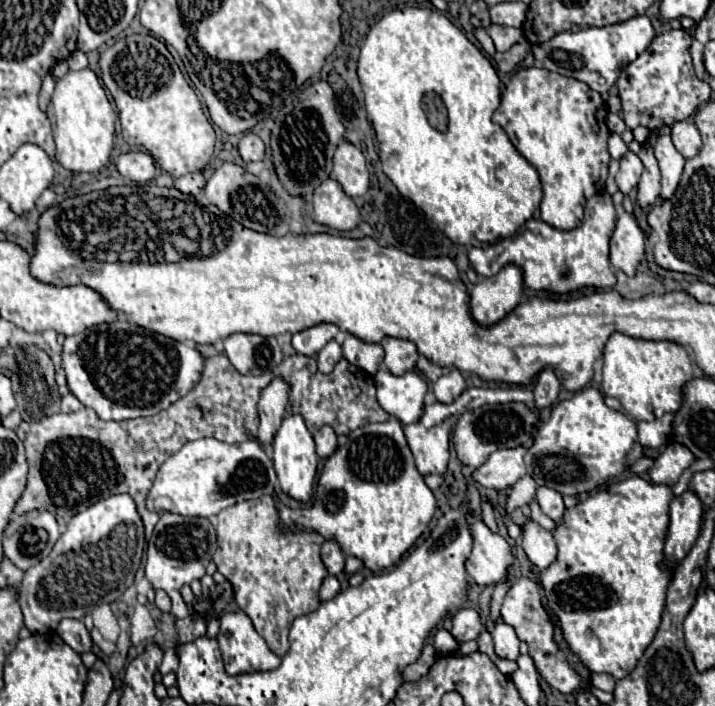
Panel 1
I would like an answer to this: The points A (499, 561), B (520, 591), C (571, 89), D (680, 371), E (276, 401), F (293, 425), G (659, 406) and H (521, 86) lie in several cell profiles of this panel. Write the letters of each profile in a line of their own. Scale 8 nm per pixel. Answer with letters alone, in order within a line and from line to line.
A
B
C H
D G
E
F

